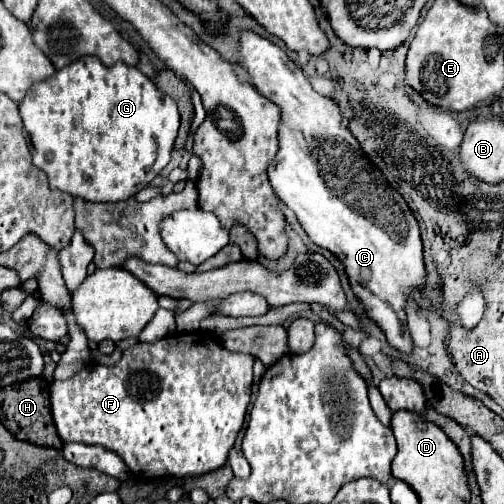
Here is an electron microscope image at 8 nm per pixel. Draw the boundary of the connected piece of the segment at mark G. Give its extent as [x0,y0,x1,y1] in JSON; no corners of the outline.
[19,56,179,202]

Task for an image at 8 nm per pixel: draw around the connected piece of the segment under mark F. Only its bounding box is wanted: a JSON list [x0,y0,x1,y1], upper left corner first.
[51,336,253,478]

